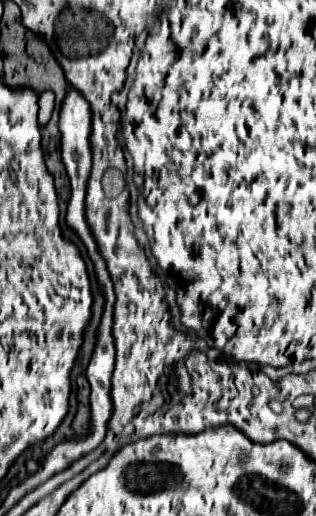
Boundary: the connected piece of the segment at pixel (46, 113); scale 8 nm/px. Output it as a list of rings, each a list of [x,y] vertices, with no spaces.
[[[49,90],[41,93],[39,95],[38,106],[38,123],[40,127],[44,127],[52,116],[55,106],[55,94]]]

